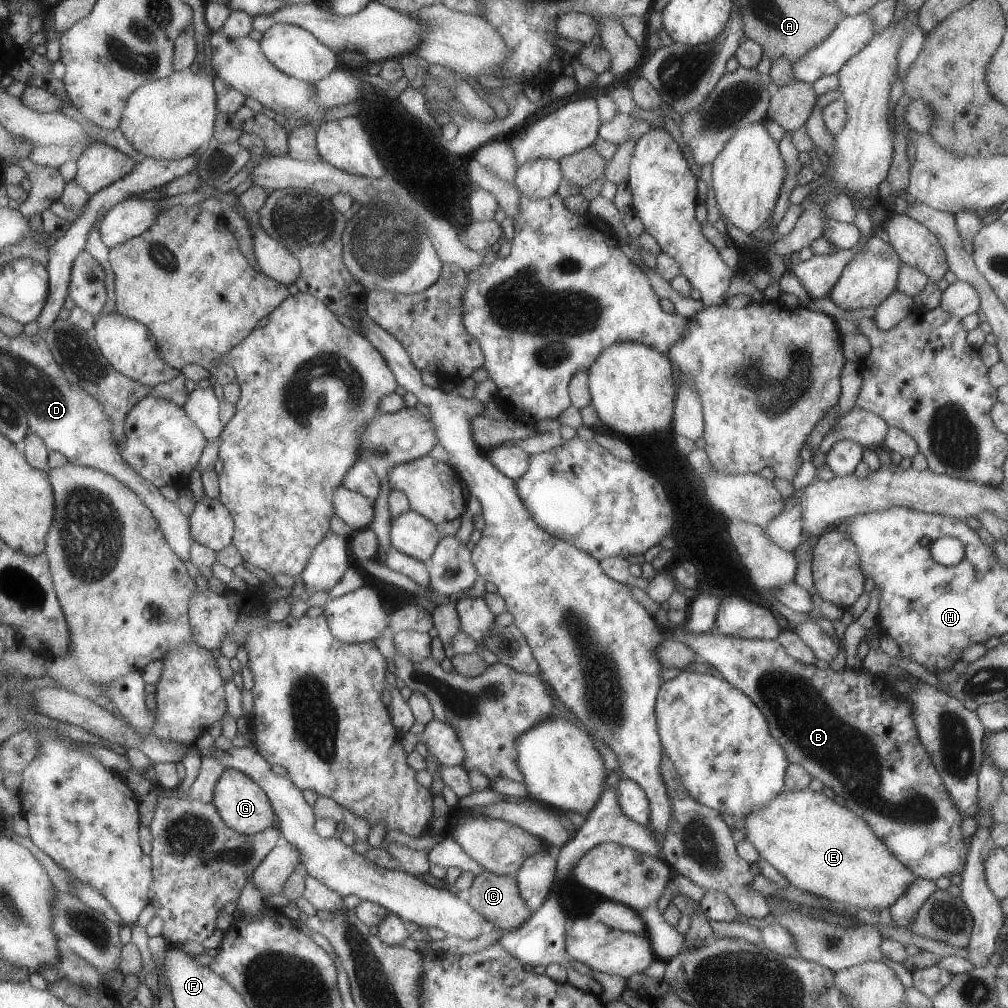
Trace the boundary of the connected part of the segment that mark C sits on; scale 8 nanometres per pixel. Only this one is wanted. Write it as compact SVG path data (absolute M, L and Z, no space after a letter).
M485 870L474 878L468 891L470 906L500 930L511 931L520 928L532 916L532 910L520 896L515 877L497 875Z

